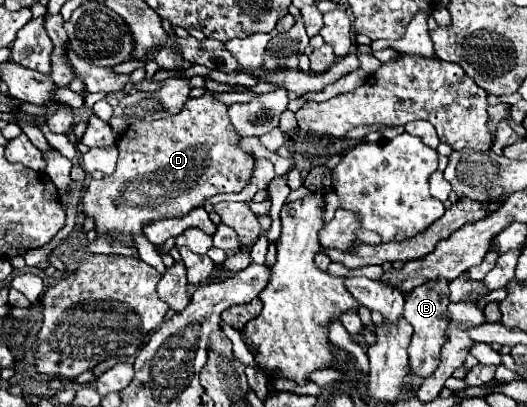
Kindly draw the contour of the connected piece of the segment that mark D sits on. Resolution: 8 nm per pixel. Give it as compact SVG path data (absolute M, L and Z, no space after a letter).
M206 92L198 98L188 98L188 102L184 104L182 112L176 114L176 116L170 116L170 118L162 118L162 120L154 120L154 122L136 122L132 126L128 126L128 130L120 136L118 140L118 150L120 150L120 156L118 156L118 164L116 164L116 172L112 176L104 176L102 180L90 180L86 192L84 192L84 198L82 198L82 204L84 204L84 212L88 218L94 218L96 222L96 232L98 234L108 234L108 230L120 230L124 236L120 236L118 240L122 244L130 244L134 246L132 242L132 234L142 234L142 226L150 224L150 222L156 222L156 220L162 220L162 218L180 218L180 216L186 216L190 210L194 210L200 202L204 202L206 198L214 196L214 194L222 194L222 192L240 192L252 178L252 168L254 168L254 158L250 154L246 154L242 148L240 148L240 136L238 132L234 132L230 120L228 120L228 106L222 104L218 98L214 98L212 92Z

